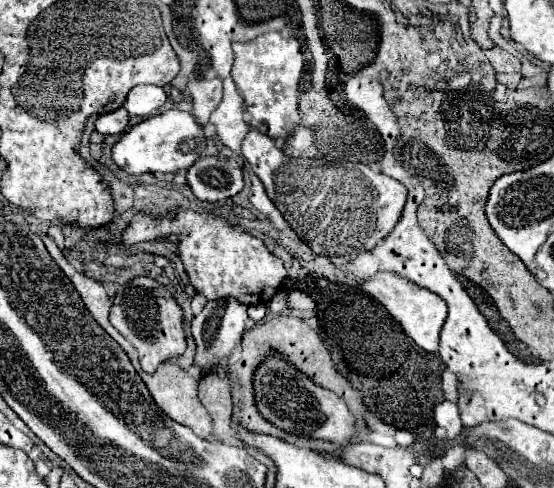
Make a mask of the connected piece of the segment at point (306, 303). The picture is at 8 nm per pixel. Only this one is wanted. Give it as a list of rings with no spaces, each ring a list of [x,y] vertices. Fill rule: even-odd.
[[[288,290],[288,304],[296,312],[304,312],[304,310],[314,310],[316,308],[314,300],[306,292],[302,292],[302,290]]]

